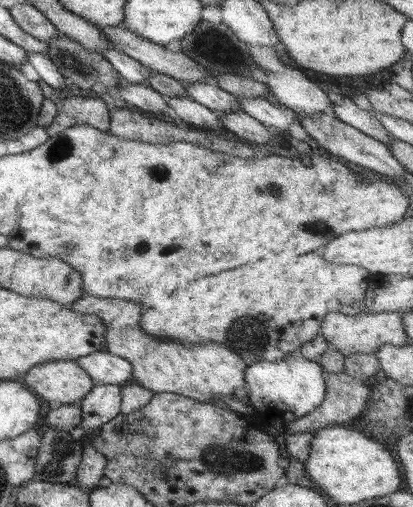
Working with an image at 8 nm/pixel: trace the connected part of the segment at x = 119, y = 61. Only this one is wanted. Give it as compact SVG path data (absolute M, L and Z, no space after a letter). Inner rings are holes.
M105 40L105 45L107 45L107 48L103 50L103 57L113 65L121 77L130 83L149 87L146 80L149 74L151 74L151 70L147 69L147 67L136 59L133 59L133 57L129 57L129 55L123 53L109 40Z

